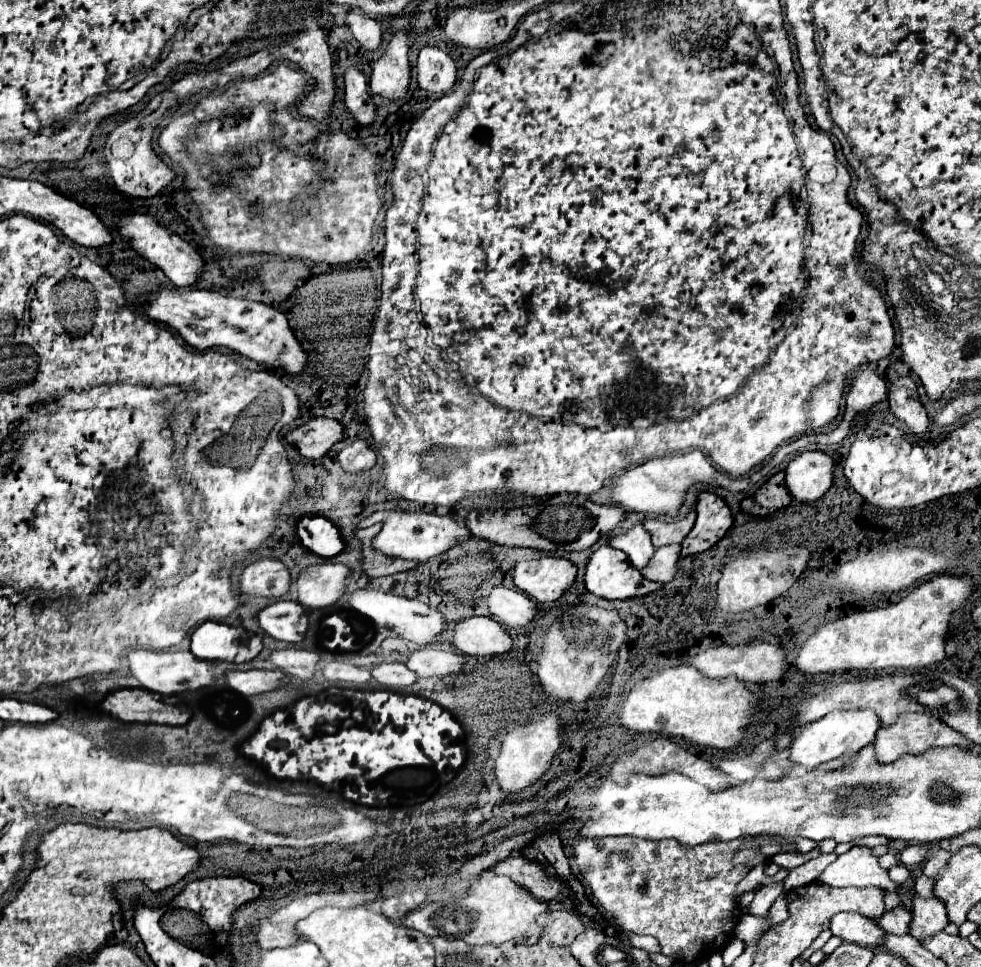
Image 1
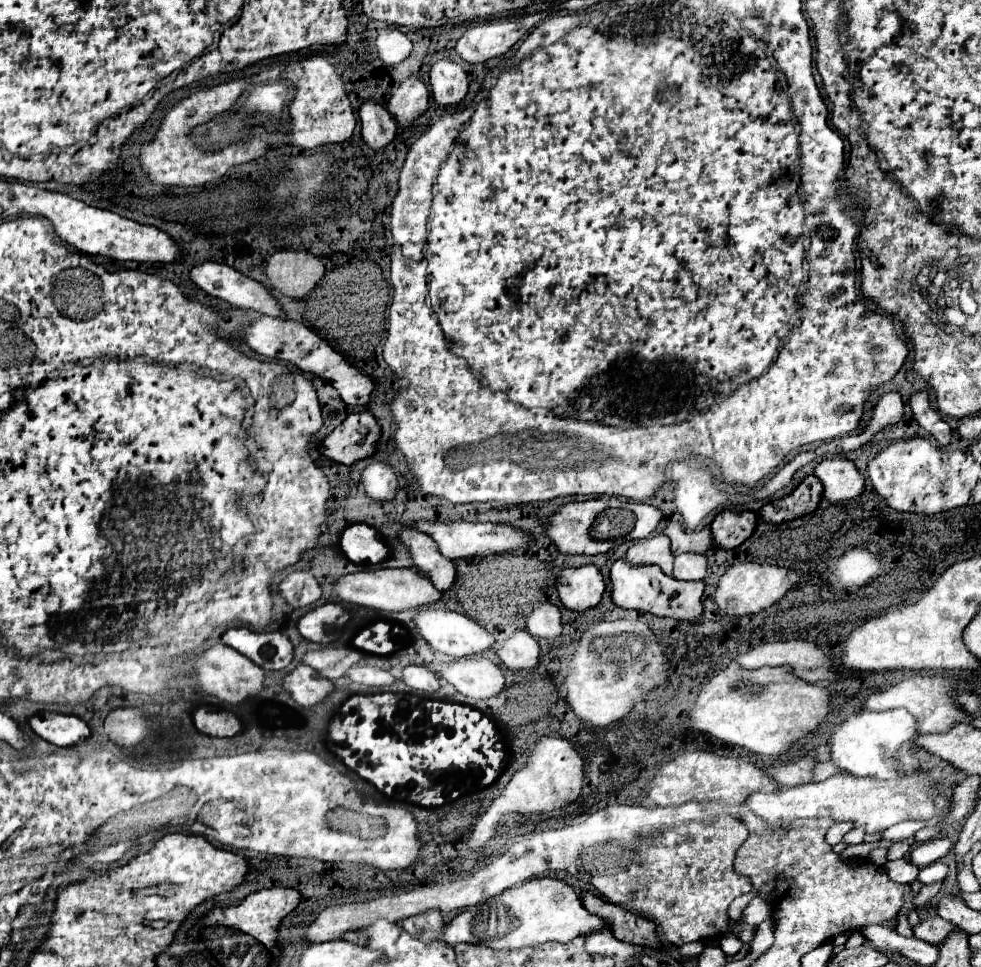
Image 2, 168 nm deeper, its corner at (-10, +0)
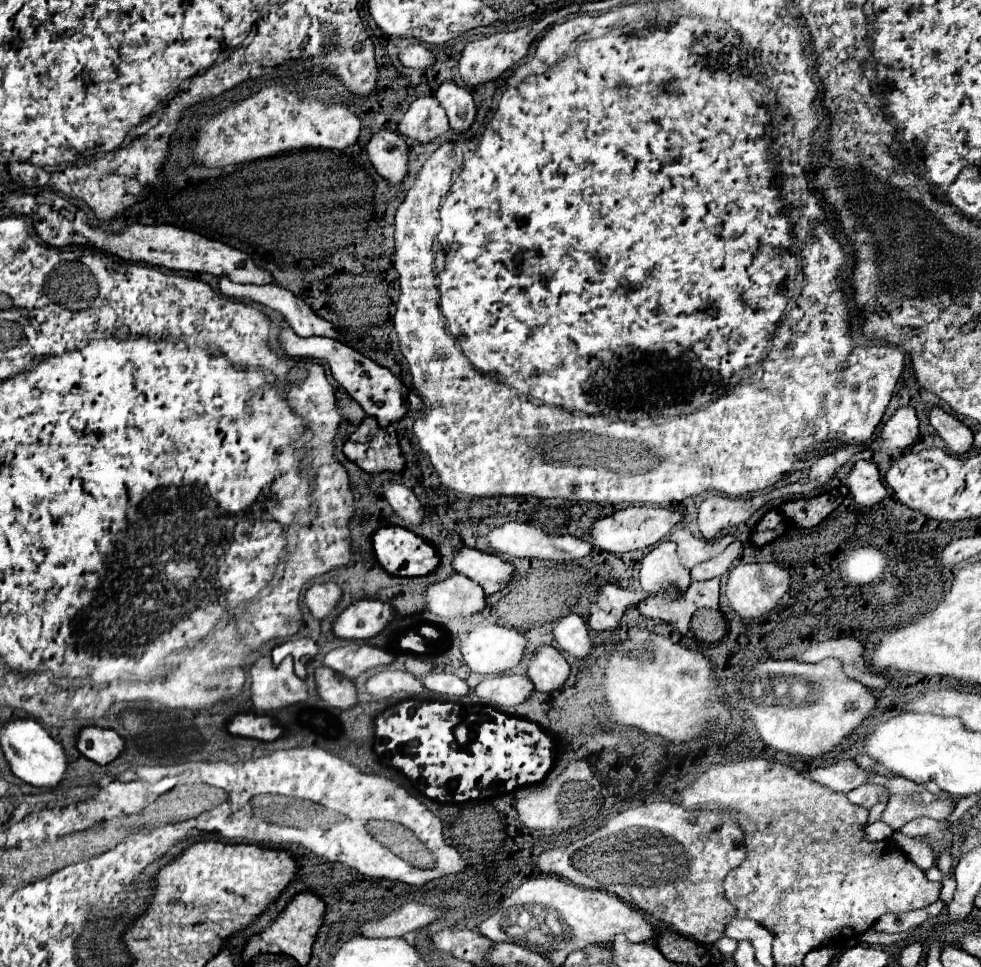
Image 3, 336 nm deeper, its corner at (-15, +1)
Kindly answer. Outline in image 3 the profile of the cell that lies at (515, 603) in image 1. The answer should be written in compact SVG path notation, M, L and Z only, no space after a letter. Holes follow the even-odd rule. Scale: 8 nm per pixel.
M570 613L566 617L560 617L552 625L552 633L556 643L560 645L562 651L574 657L586 657L590 653L590 639L588 639L588 625L586 621Z

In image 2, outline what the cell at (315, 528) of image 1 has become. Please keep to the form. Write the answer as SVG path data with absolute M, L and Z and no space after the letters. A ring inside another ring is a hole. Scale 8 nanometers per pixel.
M353 524L341 534L341 548L353 564L379 564L391 556L391 548L383 542L379 530L369 524Z

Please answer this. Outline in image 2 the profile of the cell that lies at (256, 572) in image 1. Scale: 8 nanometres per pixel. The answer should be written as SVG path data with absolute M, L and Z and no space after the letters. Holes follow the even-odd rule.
M291 572L281 582L281 594L293 608L305 608L321 598L321 584L311 572Z

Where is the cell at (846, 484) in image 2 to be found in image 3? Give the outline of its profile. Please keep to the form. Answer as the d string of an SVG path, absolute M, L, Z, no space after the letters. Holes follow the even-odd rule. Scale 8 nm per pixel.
M856 461L844 485L848 487L848 495L860 505L874 505L886 497L878 467L872 461Z

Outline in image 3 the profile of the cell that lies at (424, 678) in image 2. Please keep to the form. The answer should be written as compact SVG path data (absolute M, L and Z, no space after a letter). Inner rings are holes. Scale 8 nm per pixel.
M428 673L426 677L422 677L422 683L428 691L448 695L448 697L464 697L470 691L466 681L452 673Z

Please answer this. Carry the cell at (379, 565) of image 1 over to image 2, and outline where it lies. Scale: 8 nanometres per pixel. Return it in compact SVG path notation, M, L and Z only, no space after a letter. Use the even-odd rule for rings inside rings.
M411 528L401 534L401 542L411 550L411 556L415 560L417 568L421 572L427 572L433 578L435 588L441 588L443 592L453 588L453 584L457 580L455 564L453 564L453 560L439 554L439 548L431 536Z

